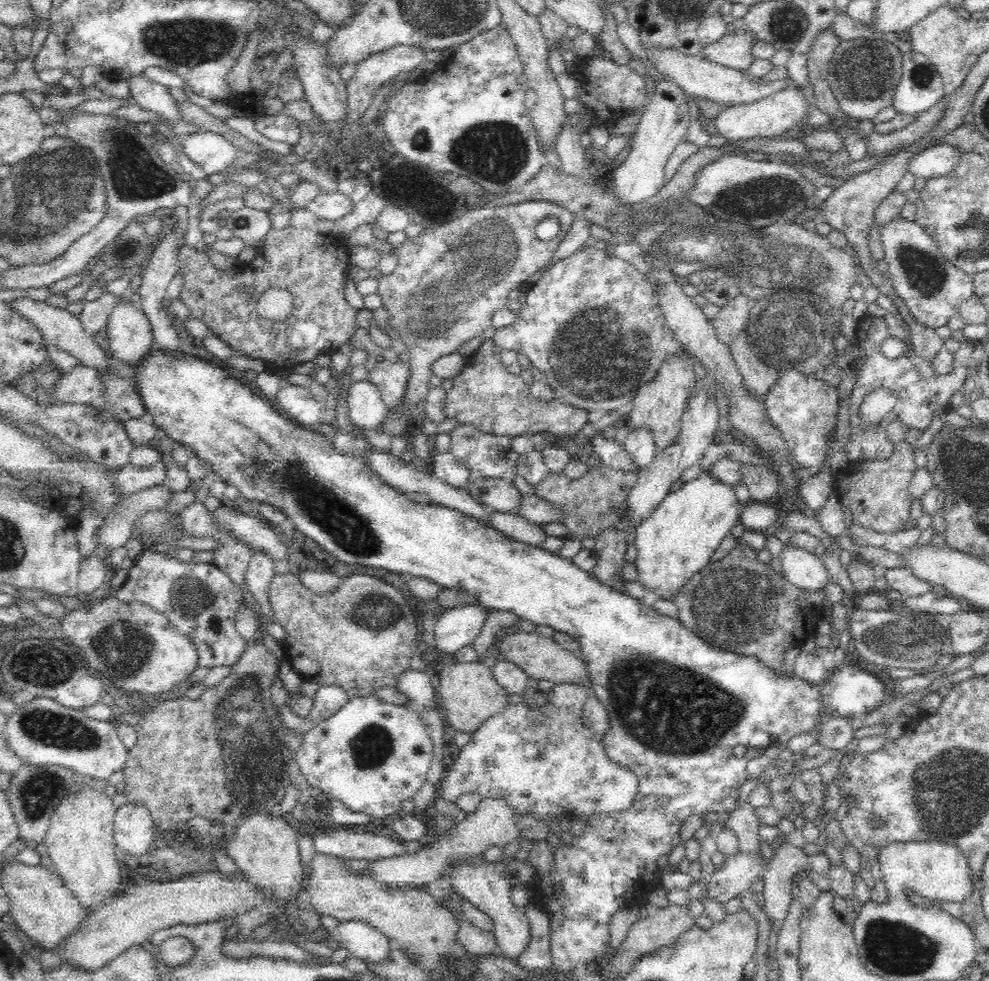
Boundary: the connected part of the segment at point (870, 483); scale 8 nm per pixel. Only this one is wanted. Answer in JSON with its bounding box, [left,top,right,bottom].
[834,452,914,533]

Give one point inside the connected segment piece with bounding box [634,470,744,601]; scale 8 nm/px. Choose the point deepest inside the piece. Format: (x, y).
(676, 541)

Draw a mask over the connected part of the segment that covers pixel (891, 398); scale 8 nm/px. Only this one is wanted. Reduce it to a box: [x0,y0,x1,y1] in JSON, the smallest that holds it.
[860,388,896,427]

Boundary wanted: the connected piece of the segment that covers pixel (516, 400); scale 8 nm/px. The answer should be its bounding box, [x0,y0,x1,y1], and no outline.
[442,339,590,439]

